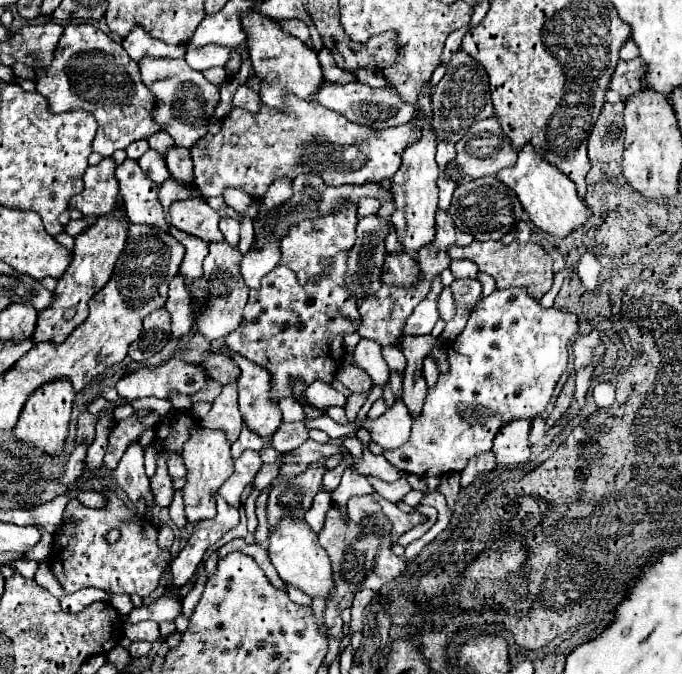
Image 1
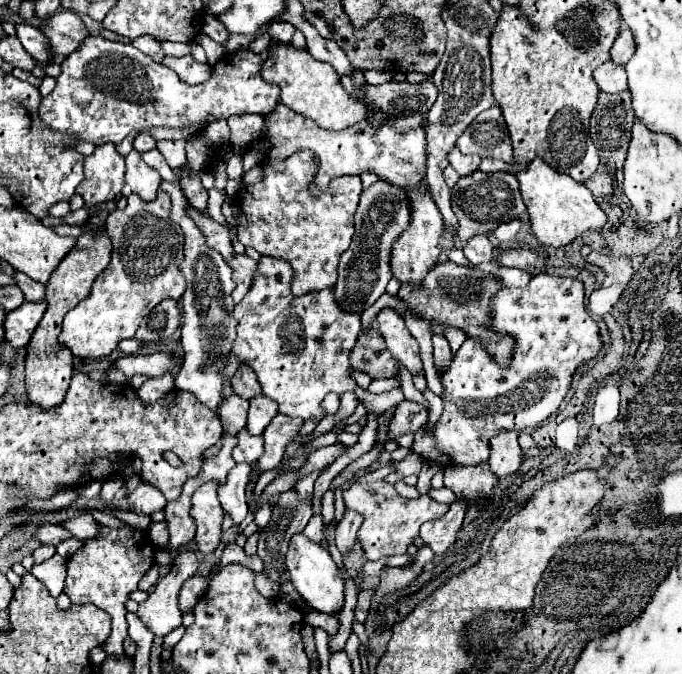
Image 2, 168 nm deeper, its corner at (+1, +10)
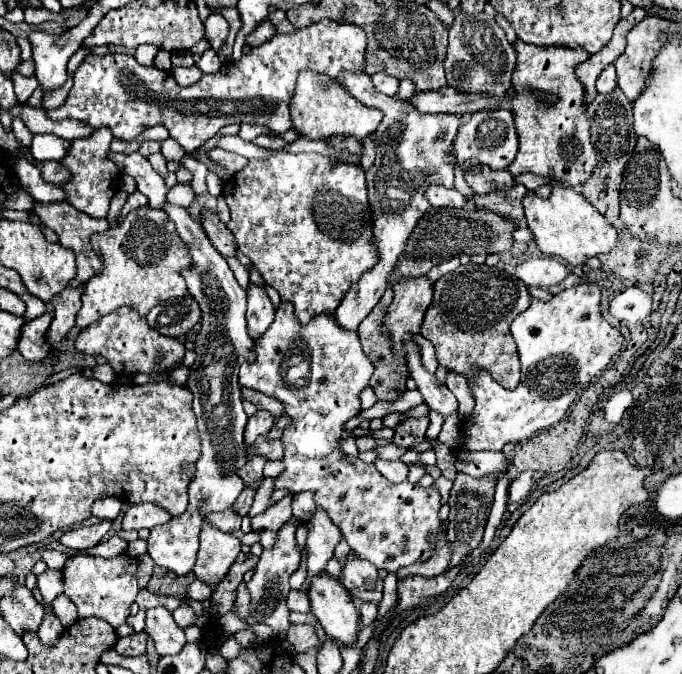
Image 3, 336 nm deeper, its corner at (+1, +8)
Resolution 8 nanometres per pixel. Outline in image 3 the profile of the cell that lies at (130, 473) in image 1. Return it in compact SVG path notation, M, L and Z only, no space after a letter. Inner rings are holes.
M138 504L136 508L128 508L122 520L122 530L142 530L142 528L154 528L162 526L170 520L168 512L164 508L156 508L154 504Z

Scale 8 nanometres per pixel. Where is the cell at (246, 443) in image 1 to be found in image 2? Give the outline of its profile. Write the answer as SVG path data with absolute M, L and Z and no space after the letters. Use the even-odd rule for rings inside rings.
M242 428L236 434L236 440L238 440L238 444L234 446L234 452L232 452L236 462L254 462L264 452L262 436L252 436L246 428Z

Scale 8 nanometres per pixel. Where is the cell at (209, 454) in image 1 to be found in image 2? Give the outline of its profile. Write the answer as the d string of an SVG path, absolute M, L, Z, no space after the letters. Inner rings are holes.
M216 480L204 482L192 494L190 516L196 520L196 542L202 554L210 554L220 544L222 530L222 506L218 500Z

